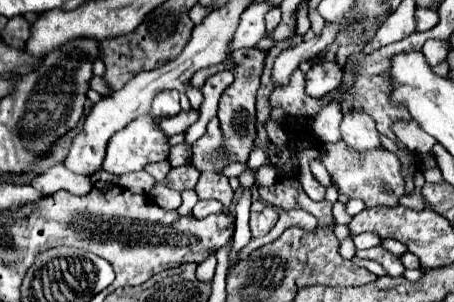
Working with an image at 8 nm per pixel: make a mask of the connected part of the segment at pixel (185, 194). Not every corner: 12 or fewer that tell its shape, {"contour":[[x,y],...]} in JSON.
{"contour":[[194,189],[181,193],[182,204],[177,209],[181,216],[191,215],[199,201]]}

